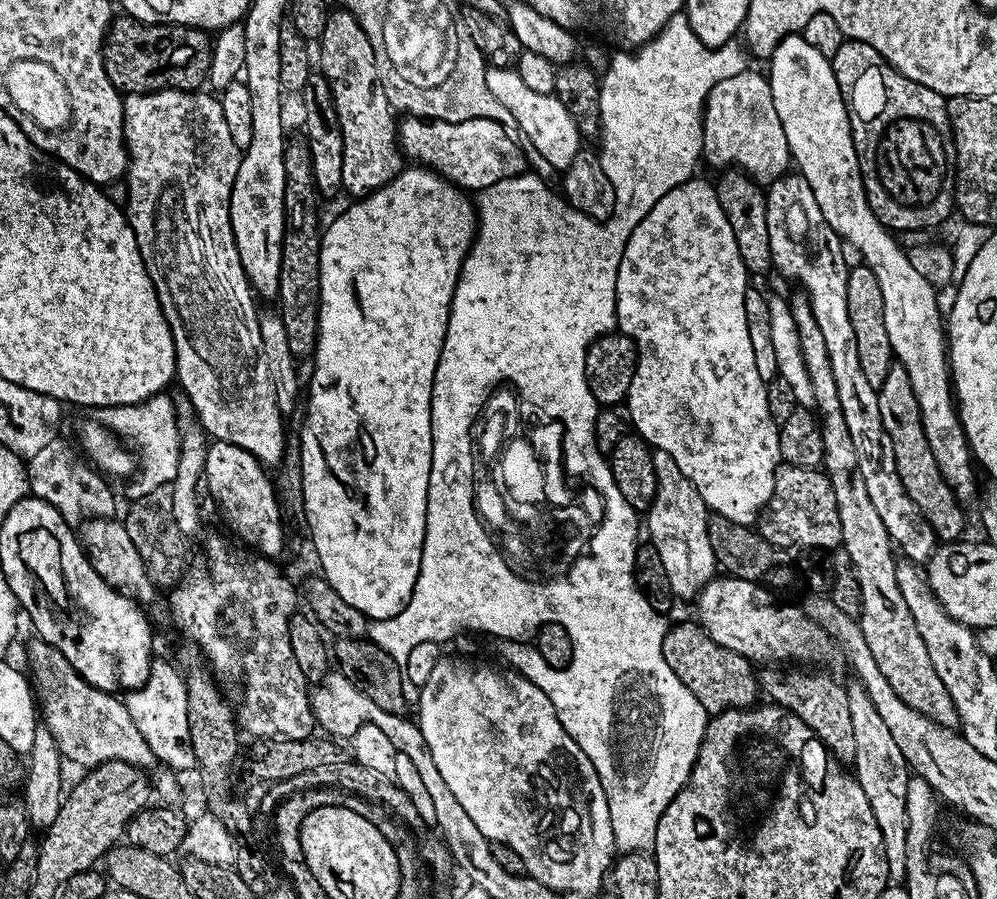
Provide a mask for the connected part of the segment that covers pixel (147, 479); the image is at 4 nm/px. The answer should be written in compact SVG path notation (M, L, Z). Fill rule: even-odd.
M169 393L154 395L142 403L99 409L96 419L121 439L127 440L130 444L132 442L142 452L140 481L129 486L129 499L136 499L160 485L169 485L172 482L177 473L180 432L177 430L176 411Z

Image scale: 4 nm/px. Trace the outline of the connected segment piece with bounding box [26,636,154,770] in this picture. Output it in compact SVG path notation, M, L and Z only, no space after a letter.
M33 637L26 648L32 684L39 698L42 722L54 734L58 750L65 761L81 764L91 770L111 760L130 762L137 766L153 763L154 757L142 730L134 726L127 703L115 693L90 686L66 661L66 656L40 637Z

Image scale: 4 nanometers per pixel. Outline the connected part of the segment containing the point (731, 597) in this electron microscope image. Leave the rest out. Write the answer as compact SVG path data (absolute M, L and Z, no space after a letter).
M717 575L695 597L694 605L700 615L698 623L718 646L726 646L726 650L734 650L734 654L742 654L757 665L772 666L775 660L801 660L804 664L820 666L823 660L830 659L834 640L827 629L816 623L803 607L771 604L768 596L769 589L754 582Z

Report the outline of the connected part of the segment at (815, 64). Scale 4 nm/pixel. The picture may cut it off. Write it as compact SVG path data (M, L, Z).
M793 34L777 42L775 50L767 57L766 64L774 110L778 110L778 122L782 122L782 130L786 130L789 157L794 161L795 167L796 164L800 167L797 168L799 175L804 176L806 182L810 182L810 190L814 190L814 202L818 202L822 218L826 218L828 225L837 232L845 245L853 244L860 251L859 259L868 265L874 278L878 278L878 286L882 290L886 338L890 338L893 357L904 367L906 374L910 374L910 386L914 386L914 398L918 398L918 410L922 414L922 426L926 430L926 442L930 442L934 462L938 462L944 480L952 487L956 497L961 502L968 502L968 499L972 495L973 499L978 492L977 469L974 467L972 450L960 424L958 405L954 399L946 347L946 320L942 315L942 308L940 312L939 302L936 301L938 292L930 282L926 282L926 278L922 278L922 274L918 274L918 270L914 270L914 266L910 266L907 251L903 247L900 249L899 242L895 240L897 237L872 213L872 207L866 198L864 179L860 173L860 159L854 146L848 105L840 93L832 61L814 50L814 46L810 46L810 42L806 42L803 35Z

